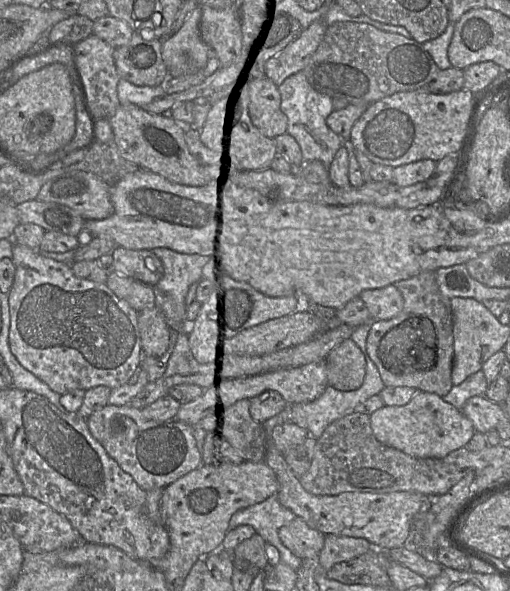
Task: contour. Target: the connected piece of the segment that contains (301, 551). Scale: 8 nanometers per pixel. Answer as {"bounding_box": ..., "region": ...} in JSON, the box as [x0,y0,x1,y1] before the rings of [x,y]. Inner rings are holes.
{"bounding_box":[278,517,325,559],"region":[[[300,517],[282,526],[278,531],[282,543],[301,559],[314,559],[324,547],[325,535],[310,528]]]}

